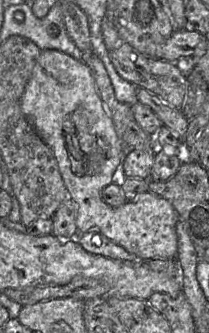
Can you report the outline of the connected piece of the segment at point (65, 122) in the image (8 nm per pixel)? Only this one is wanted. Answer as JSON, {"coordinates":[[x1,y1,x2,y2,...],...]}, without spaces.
{"coordinates":[[41,50,19,102,23,114,55,155,69,198,76,203,76,226,79,234,100,233,135,255,137,260,177,258,176,225,180,218,168,200,147,191,121,206,111,207,101,198,102,189,123,175,123,143,98,94,92,72,83,61,58,50]]}

